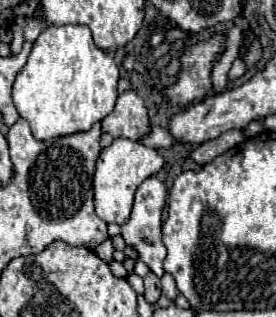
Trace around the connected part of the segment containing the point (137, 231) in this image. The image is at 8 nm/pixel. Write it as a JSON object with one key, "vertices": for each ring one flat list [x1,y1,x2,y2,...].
{"vertices":[[151,176,137,188,133,212,131,212,129,220,125,224,121,224,121,236,127,242,127,246,131,246,137,252,137,258,141,262,145,262,151,268,151,272,155,276,159,276,159,278,163,276,163,260,165,260,165,254,167,254,165,244,161,240,165,204,167,204,167,188,165,188,165,184,159,178]]}

